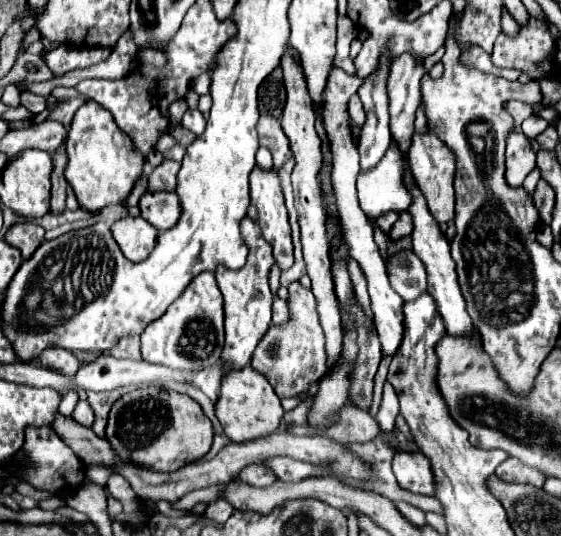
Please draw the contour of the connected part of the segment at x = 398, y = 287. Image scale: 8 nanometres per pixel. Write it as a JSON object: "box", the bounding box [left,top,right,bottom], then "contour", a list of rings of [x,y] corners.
{"box":[388,252,426,300],"contour":[[[398,252],[390,258],[388,278],[392,288],[406,300],[416,300],[426,292],[426,268],[414,252]]]}

